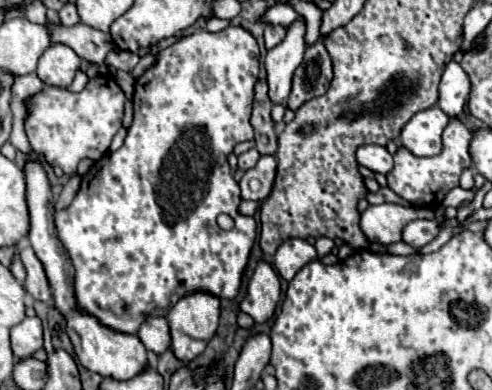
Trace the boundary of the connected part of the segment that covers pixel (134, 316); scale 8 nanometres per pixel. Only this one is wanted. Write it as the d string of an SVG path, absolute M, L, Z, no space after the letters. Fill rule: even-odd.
M230 26L216 34L210 34L202 28L192 36L180 38L176 44L168 46L166 50L160 50L156 64L150 70L146 70L146 74L140 76L134 84L134 120L132 120L132 126L128 128L128 136L124 144L116 152L106 152L82 178L82 188L78 190L74 202L66 210L56 212L58 236L62 244L66 246L76 270L74 280L76 280L78 306L84 312L94 314L102 324L110 326L112 330L118 330L124 334L136 334L148 314L166 316L168 308L172 308L182 296L196 290L206 290L218 298L234 298L238 294L240 278L246 268L252 244L256 240L256 220L250 216L238 214L240 188L236 180L232 178L232 170L228 166L228 154L234 150L238 142L254 138L254 130L250 126L250 112L252 112L252 100L254 100L254 84L258 80L258 58L260 58L260 52L258 52L258 44L254 36L240 26L238 28ZM222 212L234 220L232 230L222 230L218 226L216 218Z

